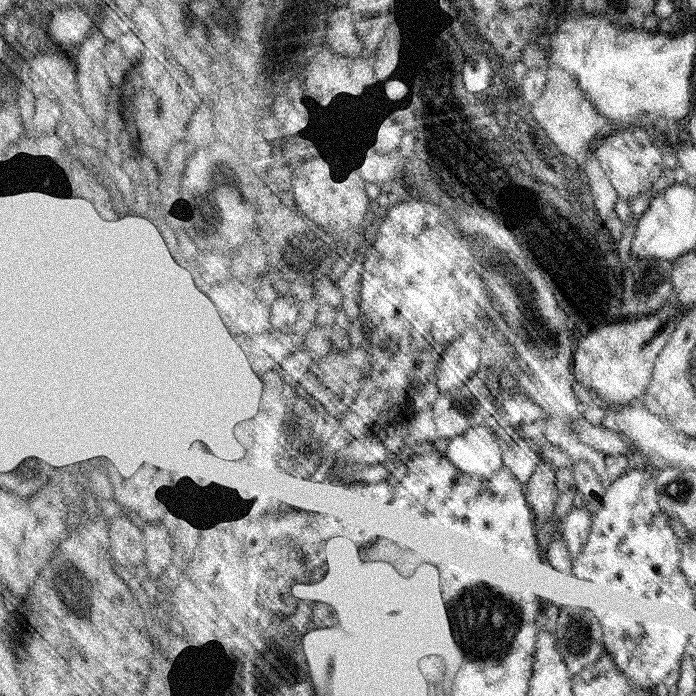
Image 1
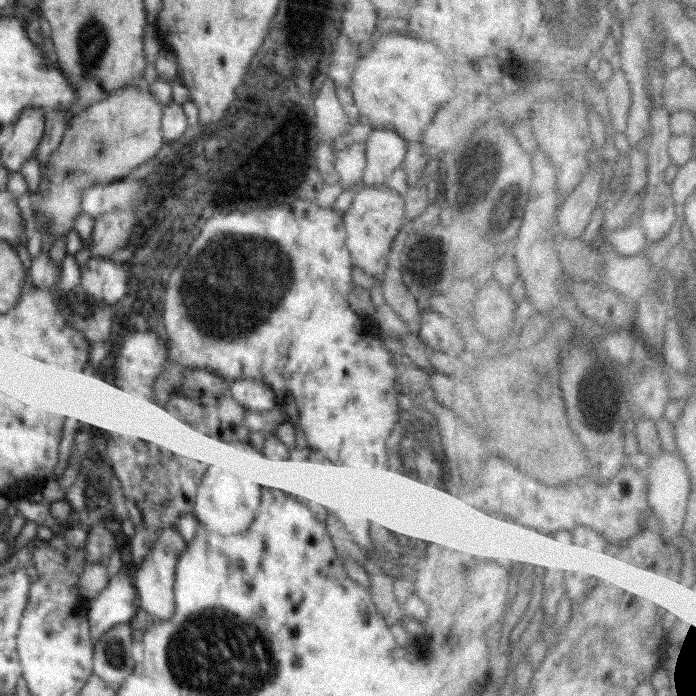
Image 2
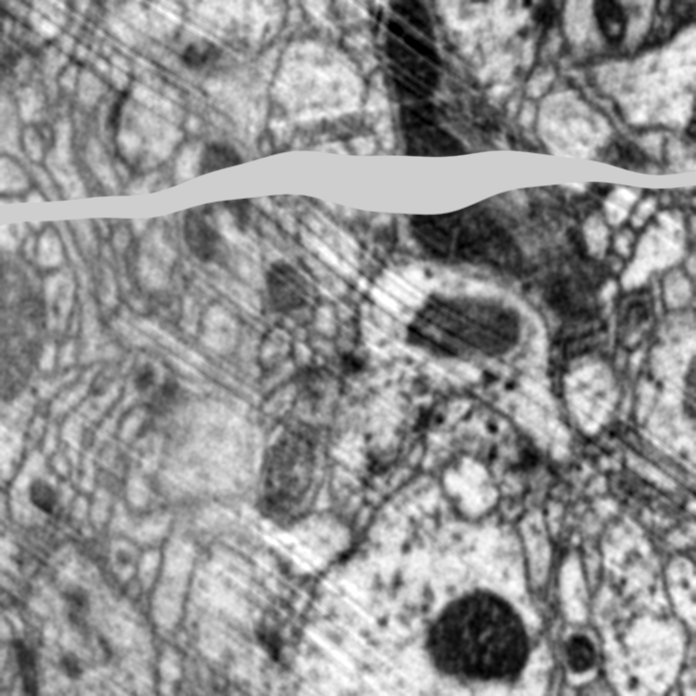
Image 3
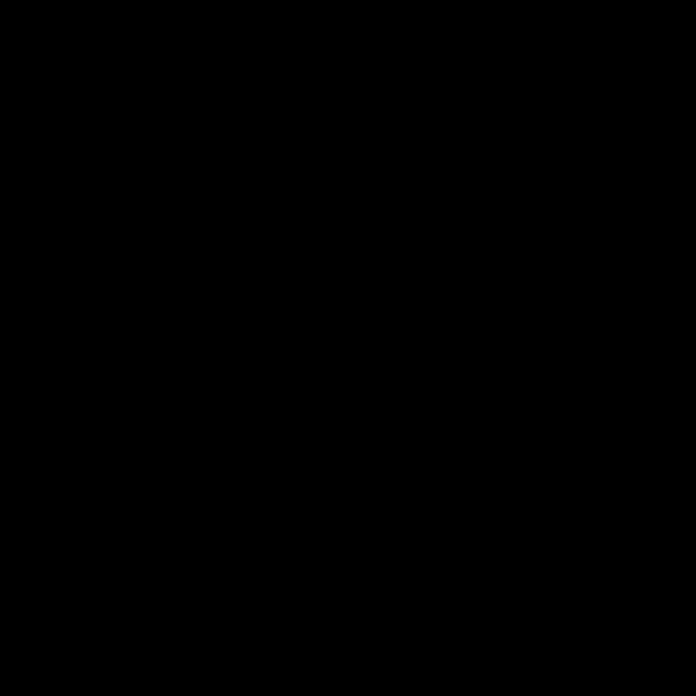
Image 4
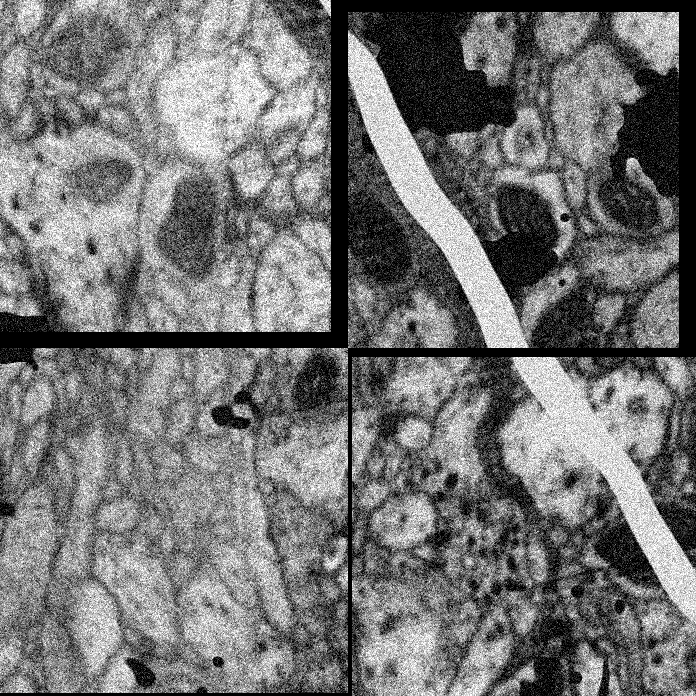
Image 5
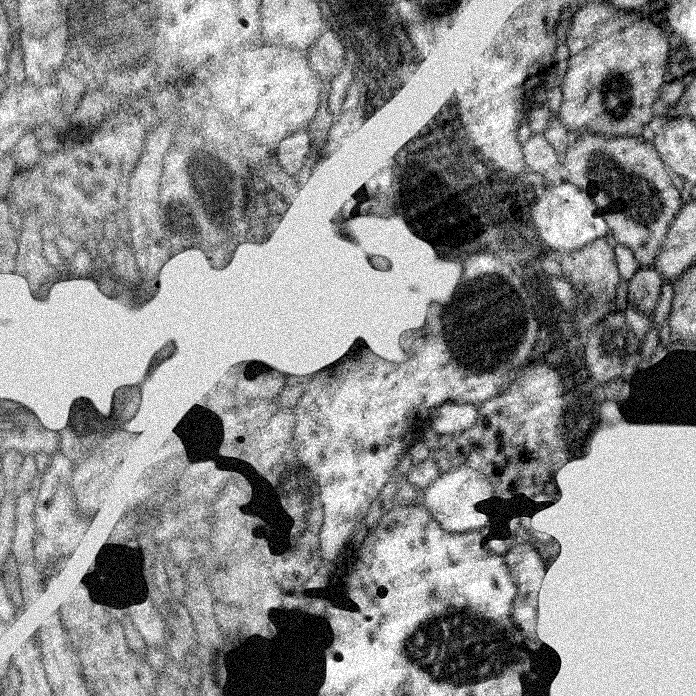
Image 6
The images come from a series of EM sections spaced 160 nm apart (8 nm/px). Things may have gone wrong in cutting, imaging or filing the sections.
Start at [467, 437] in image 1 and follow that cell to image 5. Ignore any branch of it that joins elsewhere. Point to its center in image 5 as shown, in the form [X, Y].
[409, 520]

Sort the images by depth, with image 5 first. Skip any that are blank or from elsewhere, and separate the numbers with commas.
5, 6, 2, 3, 1

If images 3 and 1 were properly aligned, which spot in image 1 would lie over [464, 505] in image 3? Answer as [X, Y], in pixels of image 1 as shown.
[466, 481]

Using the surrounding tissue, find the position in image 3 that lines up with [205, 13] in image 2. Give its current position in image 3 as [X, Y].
[495, 22]

